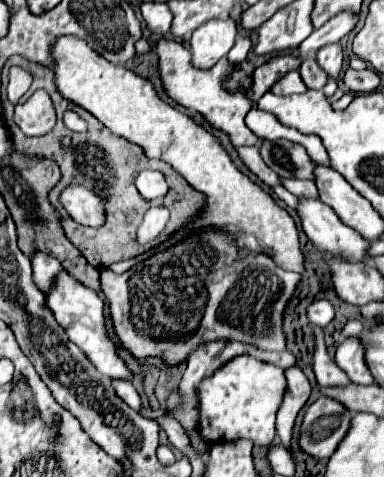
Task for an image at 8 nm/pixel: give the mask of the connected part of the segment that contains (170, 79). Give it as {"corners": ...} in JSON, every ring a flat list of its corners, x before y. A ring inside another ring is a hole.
{"corners":[[165,38,157,40,155,52,159,54,159,72,161,72,165,90,173,100,177,100,179,104,191,110,201,112,213,128,227,132,235,146,255,146,259,142,259,138,245,124,245,114,253,106,253,102,245,96,245,90,251,84,251,80,245,80,239,92,229,92,225,88,225,78,231,72,231,64,227,58,223,58,221,62,217,62,217,66,209,70,199,70,191,64,191,52,187,48,183,48,181,44,173,40,165,40]]}

